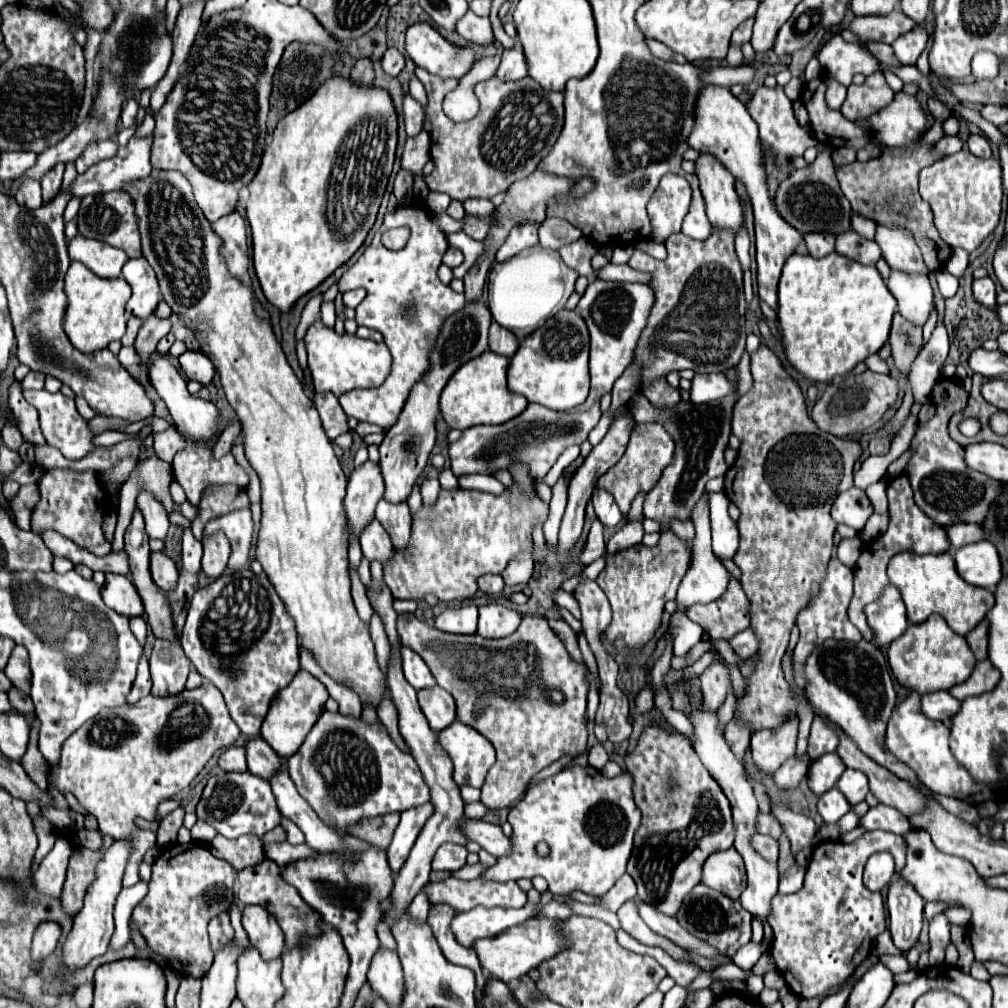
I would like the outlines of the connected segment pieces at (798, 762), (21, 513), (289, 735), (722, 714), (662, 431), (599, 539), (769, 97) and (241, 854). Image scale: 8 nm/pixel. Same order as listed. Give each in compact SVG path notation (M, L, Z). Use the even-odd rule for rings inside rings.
M803 754L803 756L791 756L775 774L775 784L783 790L789 790L789 788L795 788L799 784L799 780L809 772L809 764L811 764L811 758L809 754Z
M37 484L21 486L19 494L11 502L11 508L15 512L15 522L21 530L31 530L31 510L39 500L39 488Z
M299 670L295 674L295 678L289 682L289 686L283 688L273 698L269 712L261 726L261 736L281 758L289 758L291 754L295 754L295 750L299 750L307 732L319 720L319 714L325 710L327 698L329 698L327 688L315 676L311 676L307 670Z
M727 694L727 700L725 704L719 708L717 712L717 718L719 718L719 728L725 730L725 726L731 722L733 718L733 710L735 710L735 696L733 694Z
M659 422L637 424L623 458L597 480L595 488L607 490L615 498L615 502L623 510L623 514L627 514L631 500L639 492L649 492L659 482L663 470L673 462L673 456L675 456L675 442L663 424L659 424Z
M599 520L593 522L591 530L589 530L589 536L587 536L587 542L581 550L581 554L577 556L577 562L581 566L589 566L593 560L597 560L601 554L605 552L605 540L603 540L603 526Z
M775 86L775 88L757 88L751 102L747 104L747 110L749 114L753 116L753 120L757 122L759 126L759 138L761 142L765 142L769 148L771 148L771 156L773 156L773 164L777 170L781 170L783 174L793 174L795 172L795 166L793 166L793 158L797 156L803 156L803 152L811 146L817 144L815 136L801 128L793 116L793 108L791 108L791 100L785 96L783 88L781 86Z
M217 834L211 840L211 854L227 860L235 870L243 870L247 866L257 866L259 862L265 860L263 842L255 834L245 834L235 840L227 840L225 836Z

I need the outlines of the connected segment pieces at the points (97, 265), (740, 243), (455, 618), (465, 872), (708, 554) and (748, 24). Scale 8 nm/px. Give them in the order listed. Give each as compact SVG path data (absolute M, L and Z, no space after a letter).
M77 234L73 240L69 240L69 256L71 260L85 264L101 278L121 276L121 268L129 260L123 250L105 246L105 242L99 240L83 238L83 234Z
M744 221L743 230L735 238L735 250L737 250L737 256L739 256L743 270L747 270L751 266L751 260L749 260L749 235Z
M467 604L461 608L445 608L435 618L435 628L451 634L473 634L477 630L477 606Z
M477 862L475 866L463 866L461 870L453 872L453 876L459 880L473 880L473 878L479 878L483 872L485 872L485 868Z
M699 500L699 504L695 506L693 514L691 514L691 520L695 524L695 530L697 530L697 536L695 536L695 542L693 542L693 558L691 558L691 566L679 586L679 592L676 595L677 610L683 612L687 610L689 606L693 604L707 604L707 602L713 602L713 600L719 600L725 592L727 592L727 586L729 586L729 580L731 580L731 574L727 572L727 568L721 564L719 558L715 558L713 550L711 550L711 530L709 530L709 506Z
M751 18L751 20L745 20L745 22L733 32L731 42L733 42L735 48L741 48L745 42L751 40L751 28L753 28L753 18Z

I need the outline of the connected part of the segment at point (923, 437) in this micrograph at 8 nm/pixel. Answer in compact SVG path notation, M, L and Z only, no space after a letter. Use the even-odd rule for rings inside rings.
M941 378L941 382L935 384L931 396L937 406L937 414L925 426L919 426L911 442L915 452L905 466L905 474L915 492L915 502L939 526L951 526L957 522L981 522L991 502L1001 494L1003 484L977 470L971 470L963 462L963 446L947 436L947 422L951 414L963 410L967 402L965 388L957 378Z

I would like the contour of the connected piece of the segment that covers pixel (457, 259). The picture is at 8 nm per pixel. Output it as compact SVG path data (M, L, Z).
M449 248L449 250L445 252L445 256L443 256L443 264L447 264L449 268L459 266L461 262L463 262L463 254L461 254L461 250L457 250L457 248Z

